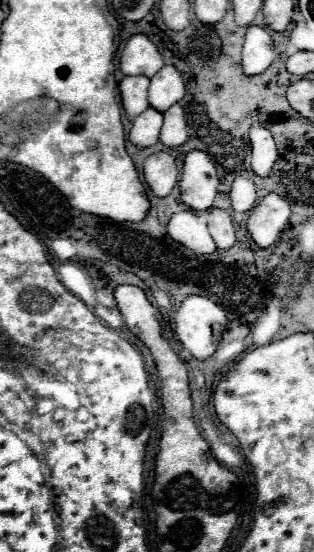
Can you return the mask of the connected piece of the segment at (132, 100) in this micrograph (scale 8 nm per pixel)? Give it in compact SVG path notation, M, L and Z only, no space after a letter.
M125 76L119 82L119 90L121 90L123 108L131 120L149 106L147 102L149 78L147 76Z

